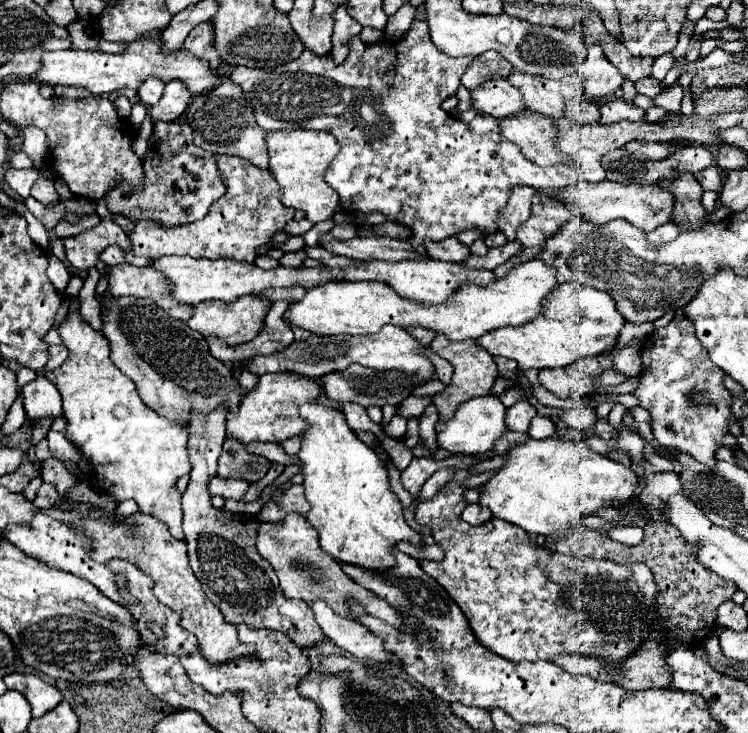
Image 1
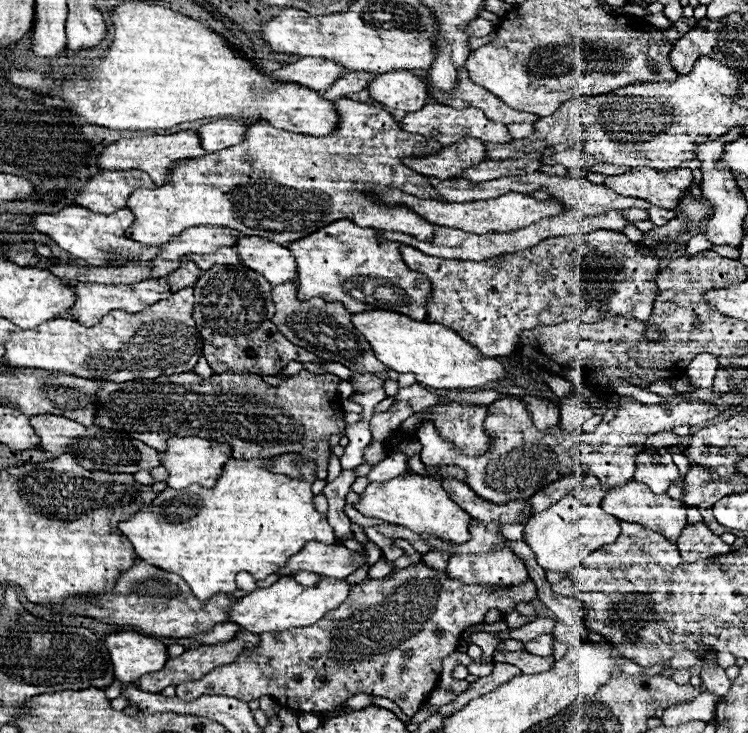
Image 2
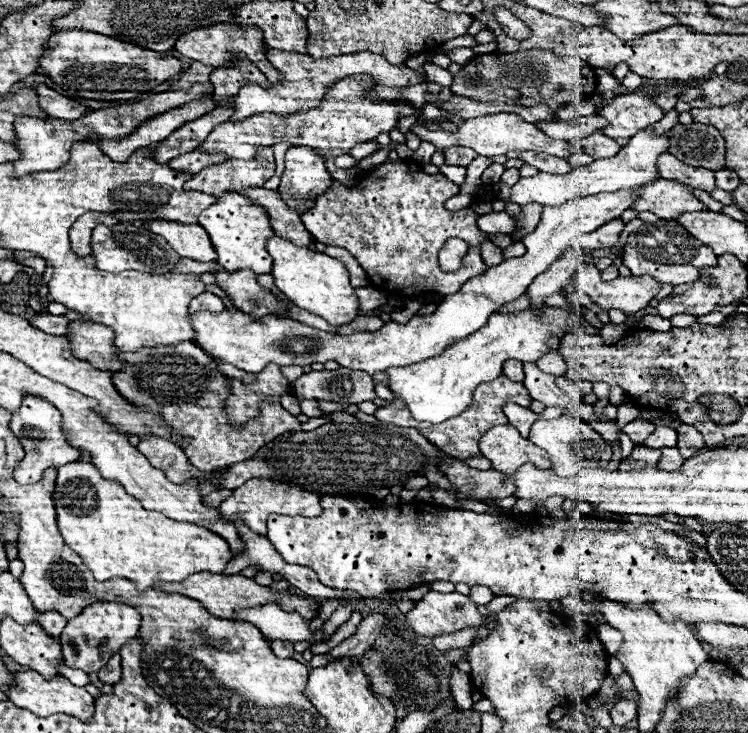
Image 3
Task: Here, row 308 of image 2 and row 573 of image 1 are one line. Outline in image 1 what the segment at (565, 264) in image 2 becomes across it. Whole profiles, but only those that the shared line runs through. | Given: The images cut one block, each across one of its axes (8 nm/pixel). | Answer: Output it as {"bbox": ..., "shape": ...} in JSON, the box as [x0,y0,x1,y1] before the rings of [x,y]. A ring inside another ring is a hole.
{"bbox":[400,456,656,666],"shape":[[[450,456],[446,460],[432,460],[432,458],[412,458],[410,466],[402,472],[400,482],[402,486],[418,498],[420,488],[424,482],[442,468],[456,468],[454,478],[436,492],[434,498],[428,502],[416,504],[416,522],[430,526],[432,536],[438,546],[444,548],[446,558],[440,562],[422,560],[422,570],[432,576],[448,596],[460,606],[464,616],[470,622],[478,642],[492,650],[494,654],[508,658],[512,662],[520,660],[550,660],[556,654],[590,654],[606,660],[612,666],[620,666],[634,650],[638,650],[656,620],[656,582],[652,572],[644,564],[620,566],[608,560],[592,560],[592,558],[576,558],[564,556],[552,550],[546,550],[530,540],[530,536],[520,530],[518,526],[504,522],[504,520],[490,520],[484,526],[470,526],[462,520],[462,510],[466,506],[462,494],[464,490],[460,484],[470,476],[468,466],[476,462],[472,456]]]}

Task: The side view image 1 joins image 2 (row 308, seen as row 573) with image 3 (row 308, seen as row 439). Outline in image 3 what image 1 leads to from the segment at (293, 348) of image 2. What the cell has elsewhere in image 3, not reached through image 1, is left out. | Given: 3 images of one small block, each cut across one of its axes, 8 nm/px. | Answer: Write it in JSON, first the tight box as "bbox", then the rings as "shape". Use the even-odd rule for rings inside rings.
{"bbox":[190,292,224,314],"shape":[[[202,292],[200,296],[196,296],[190,302],[190,314],[202,312],[202,310],[208,310],[208,312],[216,312],[218,314],[218,312],[224,312],[224,304],[222,304],[222,300],[216,294]]]}

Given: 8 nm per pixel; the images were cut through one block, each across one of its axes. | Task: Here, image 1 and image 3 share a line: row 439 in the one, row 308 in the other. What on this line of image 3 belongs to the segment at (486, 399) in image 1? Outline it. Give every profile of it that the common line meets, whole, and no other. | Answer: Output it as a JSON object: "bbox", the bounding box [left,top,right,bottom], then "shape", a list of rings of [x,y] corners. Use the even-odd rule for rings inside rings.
{"bbox":[190,188,636,376],"shape":[[[636,188],[632,190],[618,190],[618,192],[604,192],[600,196],[584,196],[584,200],[572,200],[568,204],[562,204],[558,208],[544,208],[542,212],[542,220],[536,226],[536,230],[526,236],[524,246],[526,246],[526,254],[518,256],[518,258],[508,258],[498,266],[488,268],[484,274],[468,280],[464,284],[464,288],[460,288],[460,292],[452,294],[452,296],[444,296],[444,300],[440,302],[440,306],[436,308],[434,314],[430,316],[414,316],[408,324],[398,324],[398,322],[386,322],[380,330],[376,332],[354,332],[350,336],[340,336],[340,334],[332,334],[332,332],[324,332],[324,330],[316,330],[310,328],[302,322],[290,320],[290,318],[278,318],[278,316],[266,316],[266,322],[262,320],[250,320],[248,314],[244,312],[220,312],[220,314],[212,314],[212,312],[198,312],[198,314],[190,314],[190,324],[194,328],[194,342],[198,342],[200,348],[204,348],[208,354],[212,354],[214,358],[220,358],[228,364],[234,364],[240,370],[246,372],[260,372],[264,370],[268,364],[278,364],[278,366],[310,366],[314,362],[328,362],[334,360],[344,368],[350,370],[362,370],[368,372],[370,376],[376,372],[384,372],[388,368],[398,368],[398,366],[410,366],[416,364],[420,360],[428,360],[434,356],[440,356],[448,346],[452,346],[452,342],[464,340],[464,336],[476,332],[478,328],[482,328],[488,322],[488,316],[492,316],[494,312],[498,312],[500,306],[514,302],[516,298],[520,298],[526,288],[532,284],[532,280],[546,272],[552,262],[556,262],[564,250],[566,244],[576,238],[578,234],[588,234],[594,232],[598,226],[606,224],[608,220],[620,218],[620,214],[624,210],[628,210],[632,206],[632,202],[636,200]]]}

